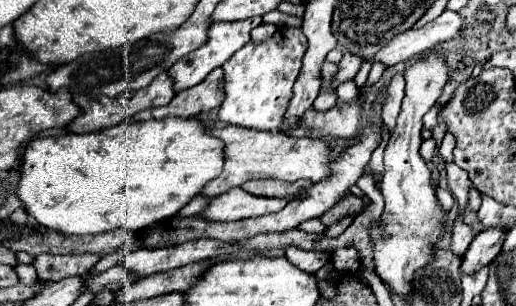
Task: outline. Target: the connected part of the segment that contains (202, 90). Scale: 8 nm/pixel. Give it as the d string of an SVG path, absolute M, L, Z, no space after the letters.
M212 70L212 74L208 74L208 78L200 82L200 86L192 86L192 90L184 90L184 94L176 94L168 106L144 110L128 122L142 122L152 118L168 118L168 116L178 116L178 118L200 116L202 112L208 112L222 104L224 100L222 82L224 82L222 70Z

